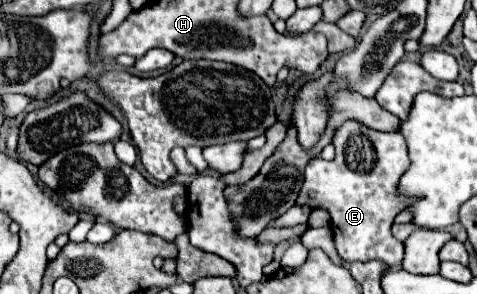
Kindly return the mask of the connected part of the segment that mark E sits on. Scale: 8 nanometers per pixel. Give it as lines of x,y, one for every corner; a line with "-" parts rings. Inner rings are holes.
347,120
341,124
335,134
335,160
315,160
305,168
305,184
301,188
301,196
297,204
311,206
311,208
325,208
331,214
331,228
337,240
335,248
337,254
347,262
369,262
381,260
389,266
399,266
403,260
403,242
393,238
391,226
399,212
405,210
407,202
401,198
399,180
409,168
407,144
399,132
377,132
367,128
357,120
-
351,138
351,158
357,158
357,164
349,168
347,164
347,148

